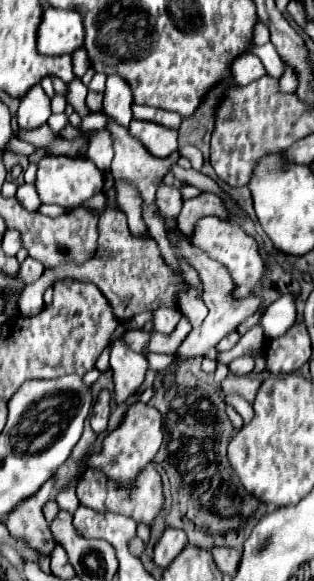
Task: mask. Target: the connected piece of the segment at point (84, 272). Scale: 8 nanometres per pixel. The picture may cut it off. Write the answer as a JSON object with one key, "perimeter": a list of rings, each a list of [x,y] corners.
{"perimeter":[[[113,207],[103,211],[97,231],[99,231],[99,245],[89,261],[85,261],[83,265],[65,265],[45,271],[41,279],[25,287],[19,301],[21,315],[35,315],[37,311],[41,311],[45,289],[53,287],[61,279],[77,279],[83,283],[97,285],[105,295],[105,299],[109,301],[113,315],[119,323],[131,321],[141,311],[177,305],[177,291],[181,287],[179,277],[163,263],[161,251],[157,249],[157,243],[151,237],[141,239],[129,233],[127,217],[123,215],[123,211],[117,211]]]}

